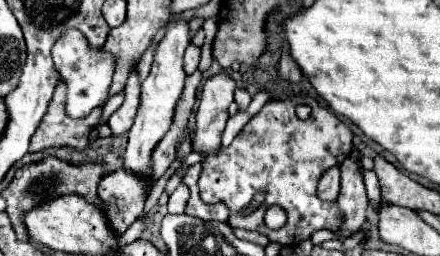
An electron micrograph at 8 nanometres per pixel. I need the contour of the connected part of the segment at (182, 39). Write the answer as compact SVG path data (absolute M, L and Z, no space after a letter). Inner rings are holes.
M179 20L167 28L165 38L157 46L155 62L151 66L151 74L141 84L141 104L133 122L133 128L129 130L129 144L123 156L123 168L129 172L135 172L137 176L143 176L151 182L151 152L155 150L155 144L167 134L167 128L171 126L175 104L179 96L183 94L185 84L185 70L183 70L183 52L189 44L189 26L187 22Z

